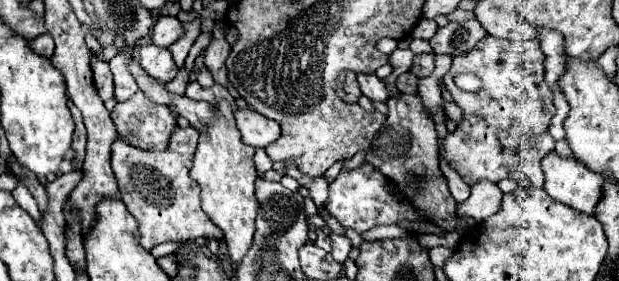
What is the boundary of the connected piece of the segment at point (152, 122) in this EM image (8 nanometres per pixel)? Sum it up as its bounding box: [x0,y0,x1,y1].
[110,90,176,150]

